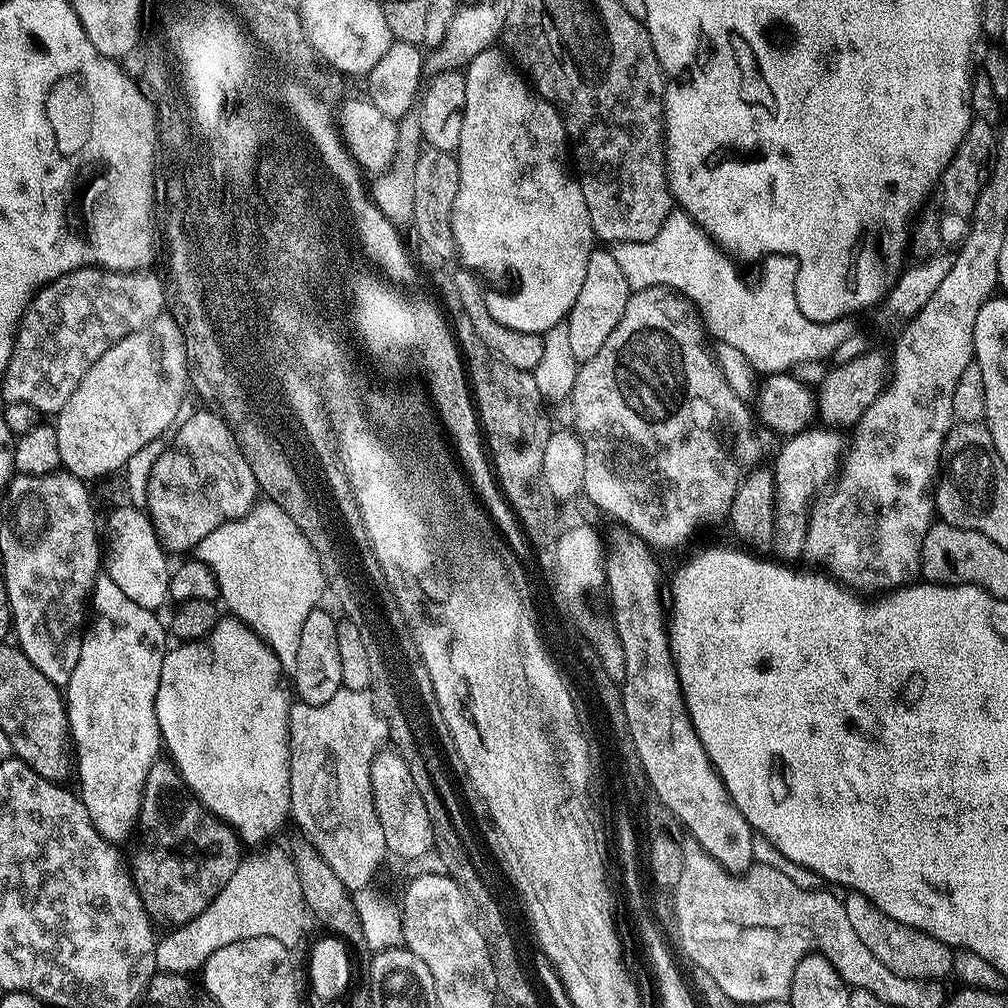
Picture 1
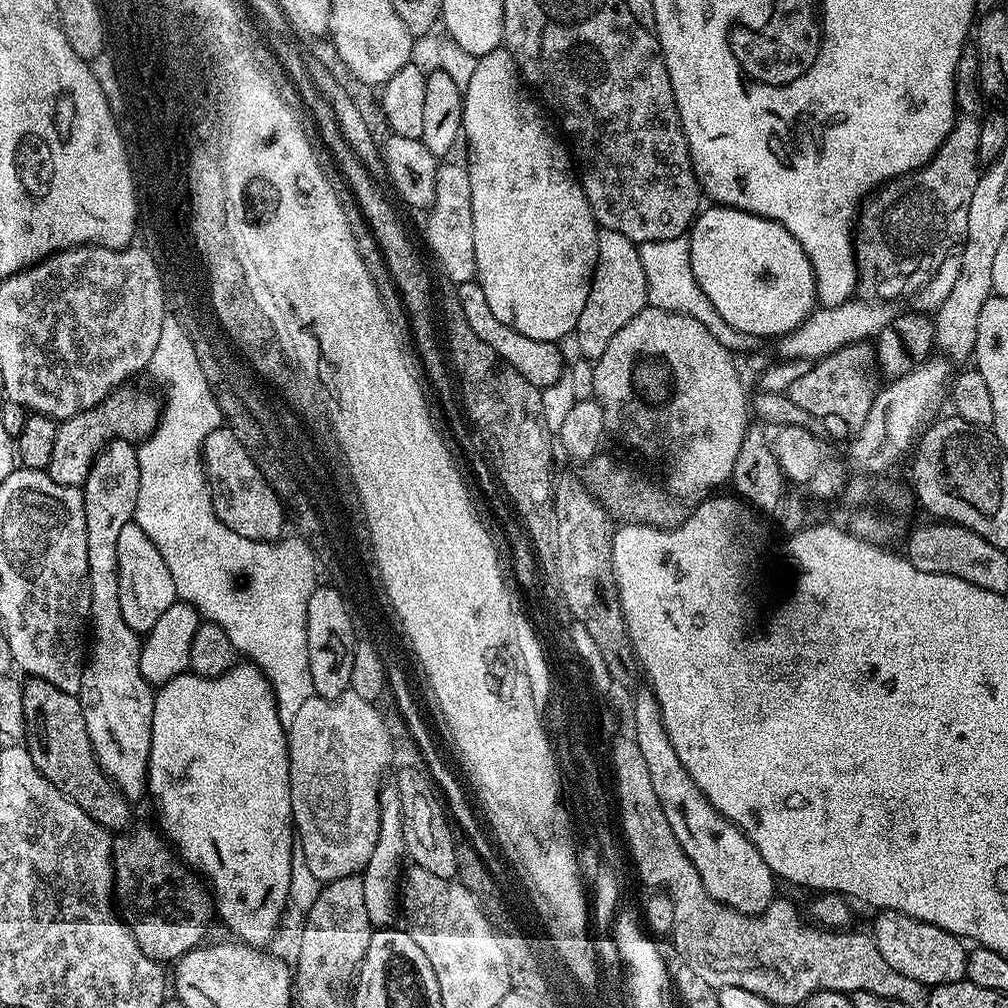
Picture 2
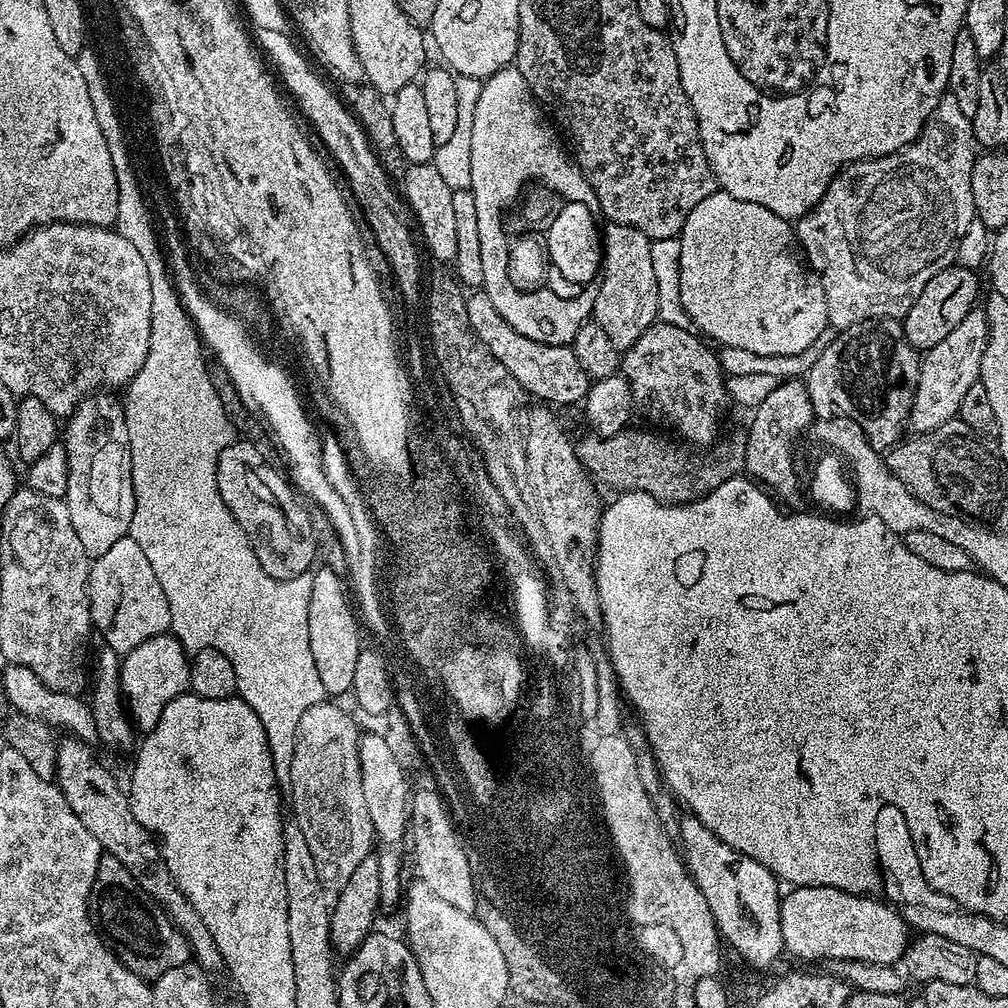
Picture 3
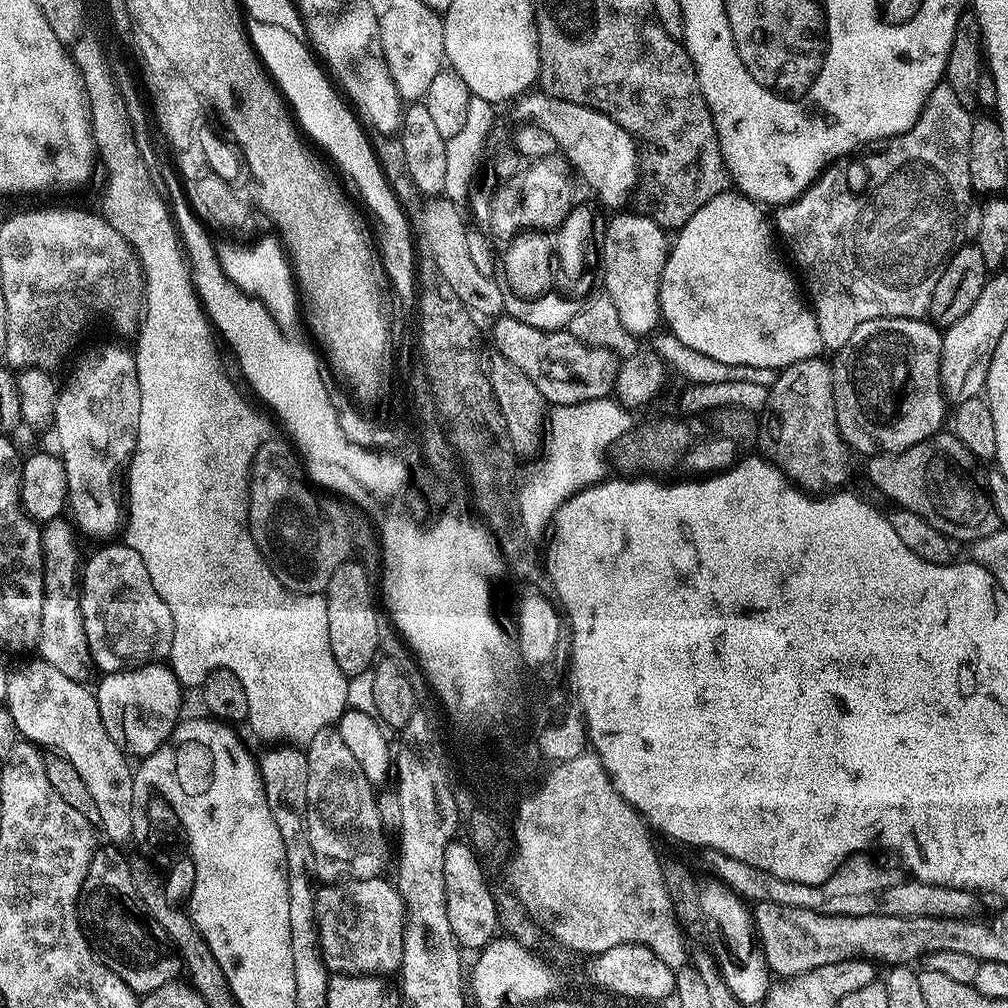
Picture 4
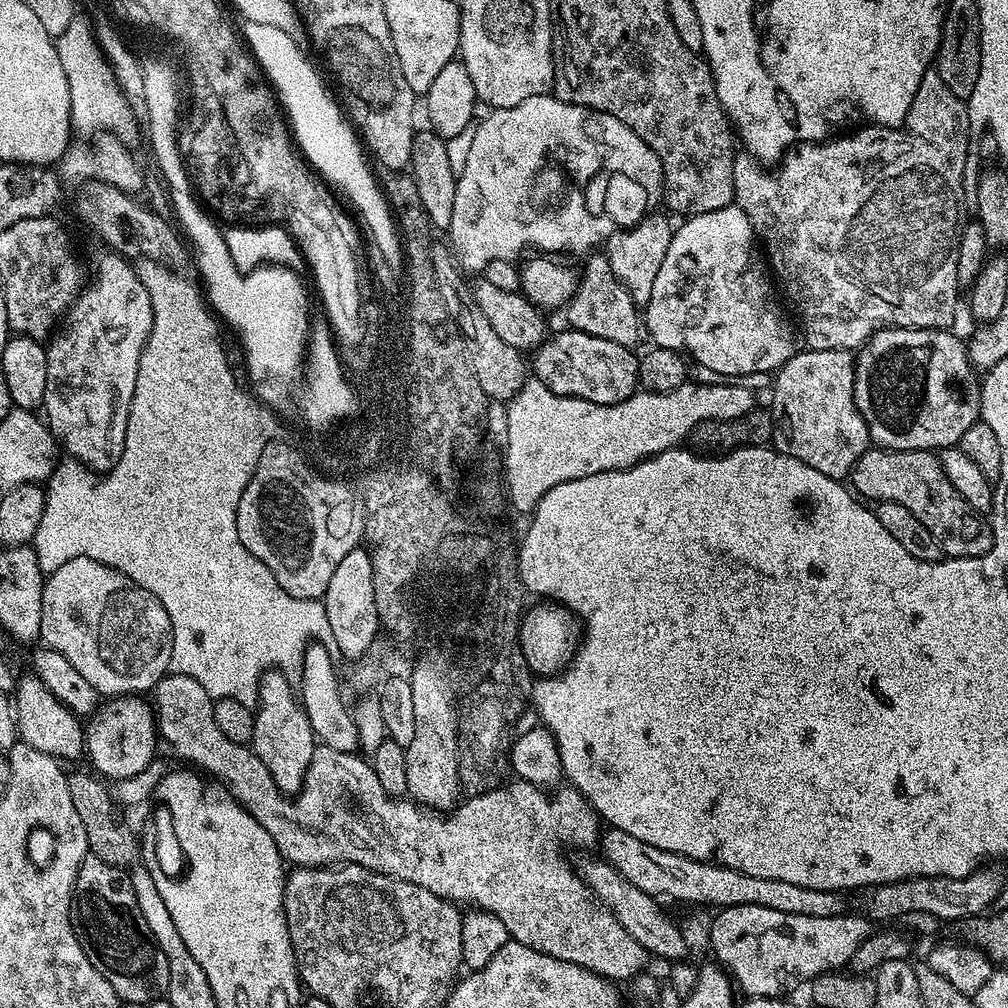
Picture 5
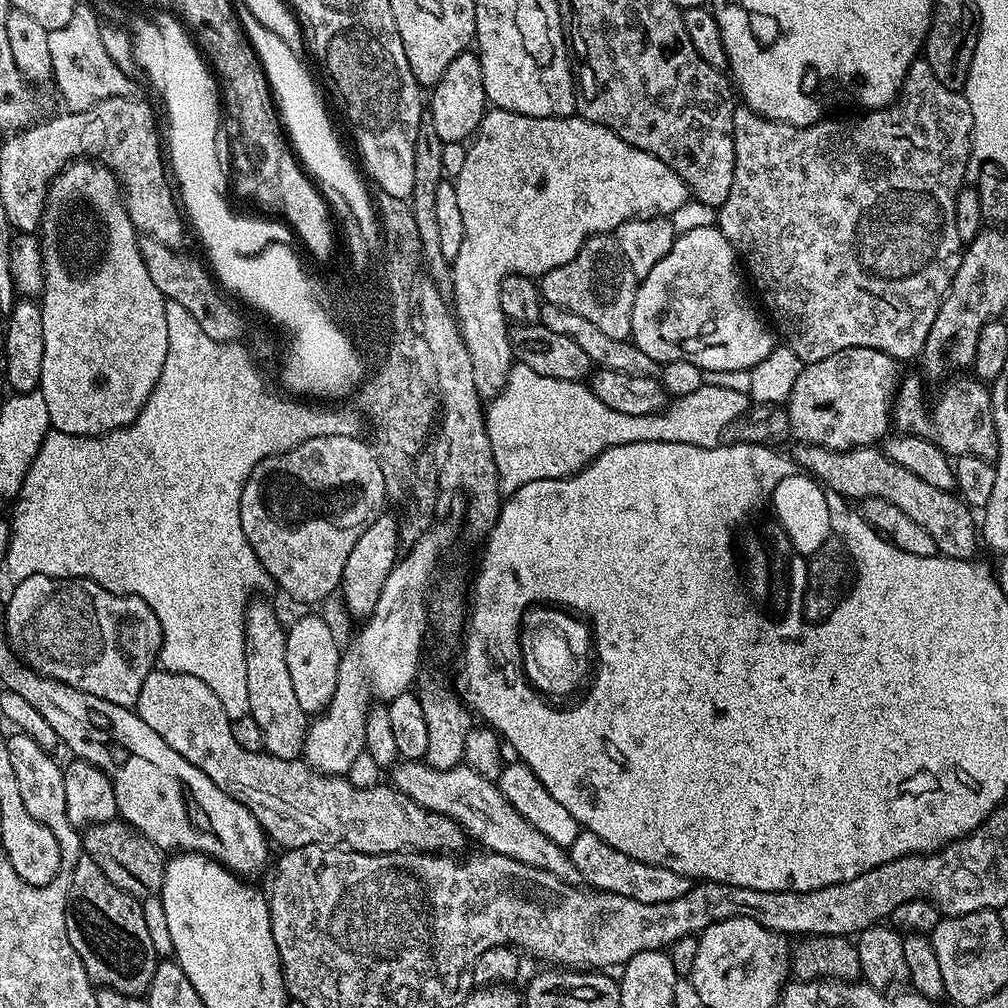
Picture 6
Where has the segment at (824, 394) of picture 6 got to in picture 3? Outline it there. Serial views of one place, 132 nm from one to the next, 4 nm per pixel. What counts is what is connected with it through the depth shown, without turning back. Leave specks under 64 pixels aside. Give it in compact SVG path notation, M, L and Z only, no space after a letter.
M785 379L777 383L766 398L751 413L752 425L747 425L744 467L753 481L759 482L777 501L789 504L796 510L800 504L800 480L796 477L796 464L792 461L792 447L796 439L812 424L812 399L803 379Z

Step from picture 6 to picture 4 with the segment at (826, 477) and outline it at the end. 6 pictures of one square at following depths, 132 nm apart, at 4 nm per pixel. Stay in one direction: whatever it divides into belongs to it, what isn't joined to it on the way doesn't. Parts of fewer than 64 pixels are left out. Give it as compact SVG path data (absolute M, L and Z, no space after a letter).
M941 430L936 433L936 435L931 436L930 438L926 438L922 442L918 442L914 446L910 446L906 450L902 450L901 452L893 452L891 454L877 454L871 459L867 461L868 463L868 478L869 480L890 500L893 500L893 505L899 506L905 512L913 512L914 514L918 514L922 518L926 518L926 522L930 522L930 526L934 526L939 532L944 533L945 536L949 538L956 538L956 535L959 534L963 528L980 528L983 529L985 525L984 523L988 520L988 512L990 516L990 497L982 487L981 481L980 484L975 480L974 477L968 473L968 463L973 463L974 457L971 452L967 448L966 445L959 440L959 438L948 430Z

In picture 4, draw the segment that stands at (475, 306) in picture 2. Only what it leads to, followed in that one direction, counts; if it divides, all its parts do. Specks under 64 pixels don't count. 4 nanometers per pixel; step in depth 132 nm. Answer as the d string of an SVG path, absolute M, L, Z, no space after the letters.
M501 314L491 321L492 340L503 359L510 361L538 390L549 405L577 404L587 400L605 399L615 389L620 360L608 350L589 348L578 342L567 330L538 330L518 318Z

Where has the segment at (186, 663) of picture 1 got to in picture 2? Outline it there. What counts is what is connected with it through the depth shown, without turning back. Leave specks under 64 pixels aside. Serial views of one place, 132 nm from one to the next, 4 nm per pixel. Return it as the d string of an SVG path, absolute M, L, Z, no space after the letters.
M251 662L237 663L220 676L201 676L192 670L178 673L165 684L159 685L152 701L152 749L148 755L147 795L152 795L156 812L160 815L158 828L169 845L178 853L189 868L195 870L210 885L214 897L214 912L224 919L224 924L233 932L237 941L253 946L268 946L276 932L276 923L288 904L292 892L292 848L294 852L294 825L290 802L290 766L288 765L288 733L280 721L276 709L276 696L272 686L257 665Z

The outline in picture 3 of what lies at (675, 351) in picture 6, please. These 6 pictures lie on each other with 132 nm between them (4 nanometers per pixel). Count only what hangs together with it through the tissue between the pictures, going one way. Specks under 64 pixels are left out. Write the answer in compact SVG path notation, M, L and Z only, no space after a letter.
M717 190L710 194L710 198L702 198L702 202L698 202L698 206L694 206L694 210L690 210L690 218L686 218L686 226L680 231L678 239L680 241L680 301L687 319L689 321L692 319L697 324L695 327L705 337L713 336L719 343L718 345L742 347L760 355L796 355L801 354L807 348L813 347L817 343L815 340L824 331L829 331L826 294L822 290L819 280L816 279L816 273L806 263L805 257L798 247L793 225L785 220L783 216L766 210L766 206L761 204L739 200L726 191Z

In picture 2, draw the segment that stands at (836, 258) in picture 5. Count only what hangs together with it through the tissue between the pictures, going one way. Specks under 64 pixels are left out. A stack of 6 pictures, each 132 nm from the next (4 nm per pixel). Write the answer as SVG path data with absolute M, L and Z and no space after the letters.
M961 115L952 125L940 149L923 168L909 172L903 179L885 183L878 195L869 195L863 201L854 224L855 275L858 277L861 297L872 302L895 302L899 296L913 297L927 283L948 252L953 251L967 237L970 198L974 198L974 186L978 186L982 171L982 161L978 154L979 133L980 120L974 116Z

